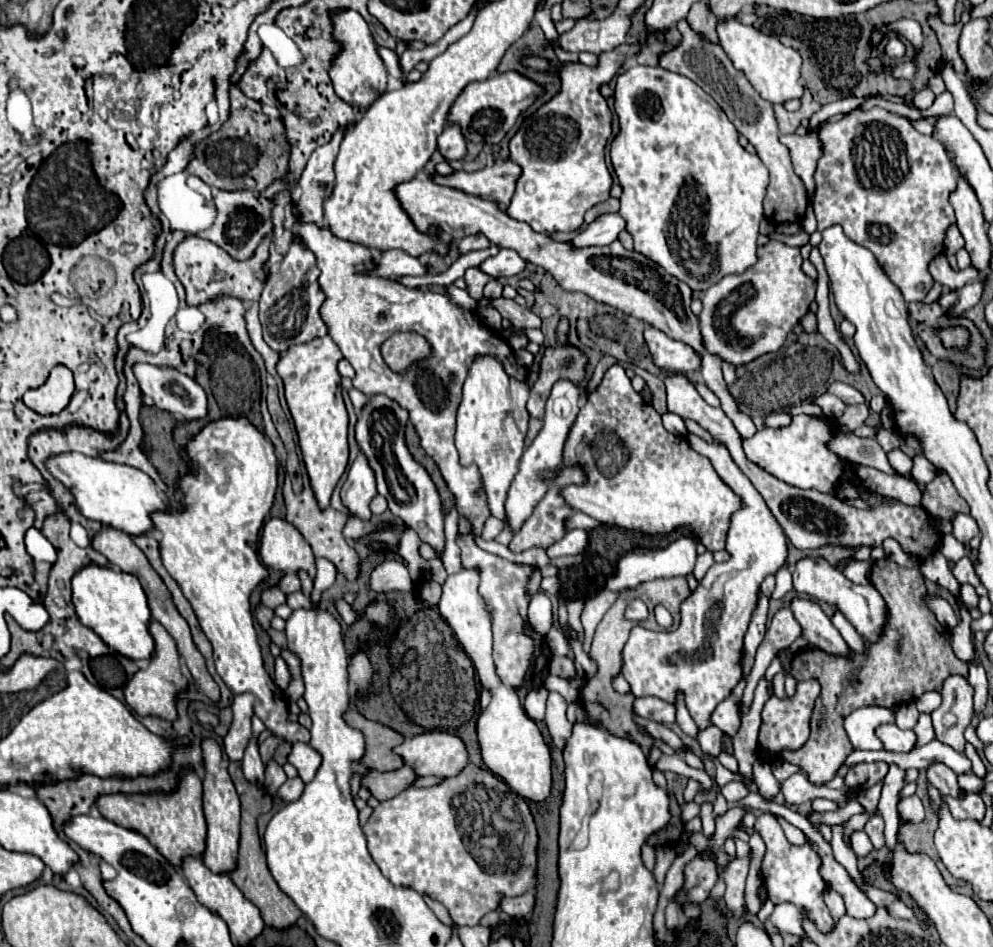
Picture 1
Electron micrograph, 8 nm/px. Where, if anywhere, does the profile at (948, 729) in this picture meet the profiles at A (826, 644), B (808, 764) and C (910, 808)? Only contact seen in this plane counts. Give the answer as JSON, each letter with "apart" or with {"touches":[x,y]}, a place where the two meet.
{"A":"apart","B":{"touches":[951,675]},"C":"apart"}

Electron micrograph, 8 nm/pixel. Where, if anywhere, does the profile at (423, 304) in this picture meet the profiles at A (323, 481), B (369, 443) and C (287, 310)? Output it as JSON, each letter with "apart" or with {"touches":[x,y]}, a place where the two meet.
{"A":{"touches":[336,344]},"B":{"touches":[393,399]},"C":{"touches":[316,280]}}

